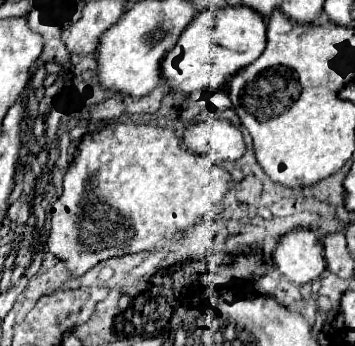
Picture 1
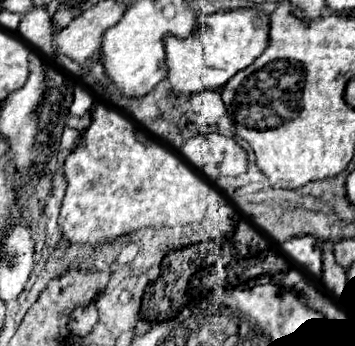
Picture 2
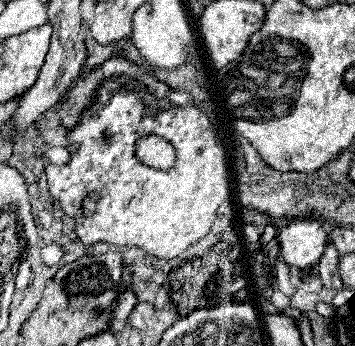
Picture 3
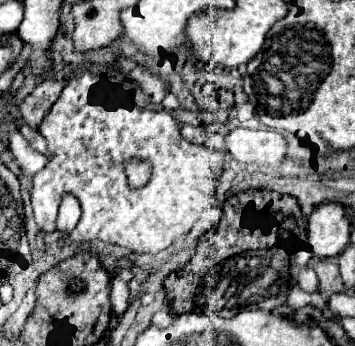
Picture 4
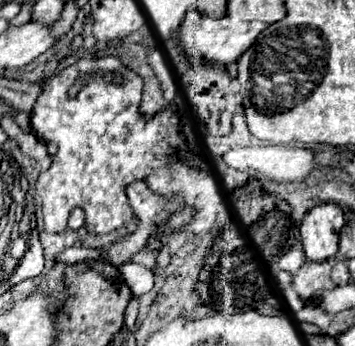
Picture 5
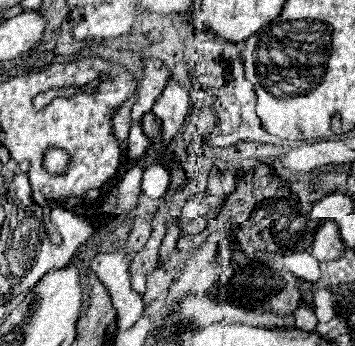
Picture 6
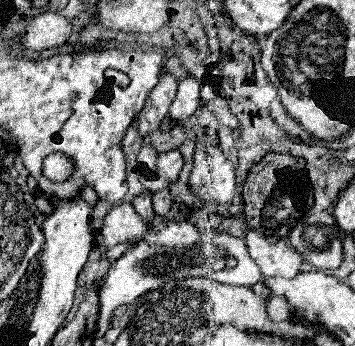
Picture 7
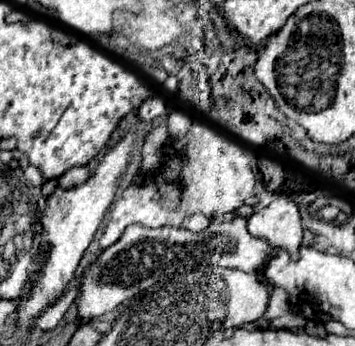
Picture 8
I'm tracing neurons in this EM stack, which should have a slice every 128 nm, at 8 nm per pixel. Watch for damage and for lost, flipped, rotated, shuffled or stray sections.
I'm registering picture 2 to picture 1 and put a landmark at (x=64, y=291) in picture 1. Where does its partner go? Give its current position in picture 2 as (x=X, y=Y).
(x=68, y=285)

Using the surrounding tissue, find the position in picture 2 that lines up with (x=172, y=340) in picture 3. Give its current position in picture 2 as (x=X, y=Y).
(x=160, y=338)

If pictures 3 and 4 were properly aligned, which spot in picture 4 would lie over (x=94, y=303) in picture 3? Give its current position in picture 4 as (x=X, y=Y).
(x=78, y=306)

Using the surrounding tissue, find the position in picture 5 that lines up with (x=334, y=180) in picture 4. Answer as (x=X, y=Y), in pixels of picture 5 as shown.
(x=322, y=187)

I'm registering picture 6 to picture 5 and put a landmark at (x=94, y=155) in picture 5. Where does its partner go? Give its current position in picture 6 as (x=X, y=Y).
(x=72, y=160)

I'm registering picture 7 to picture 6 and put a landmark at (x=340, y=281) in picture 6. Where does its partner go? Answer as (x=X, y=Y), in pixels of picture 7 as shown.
(x=328, y=280)

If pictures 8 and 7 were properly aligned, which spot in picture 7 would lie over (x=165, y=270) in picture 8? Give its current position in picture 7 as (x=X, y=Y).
(x=159, y=280)

